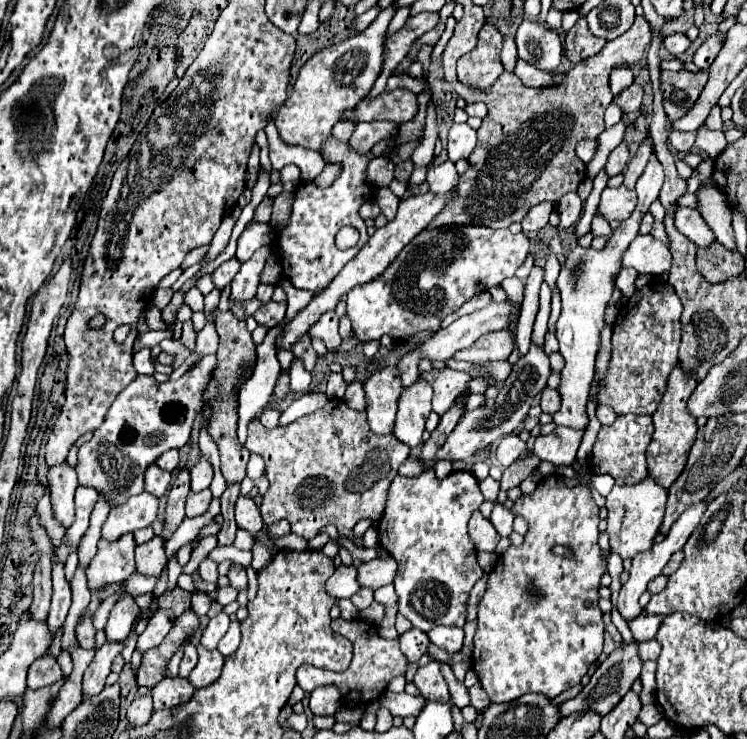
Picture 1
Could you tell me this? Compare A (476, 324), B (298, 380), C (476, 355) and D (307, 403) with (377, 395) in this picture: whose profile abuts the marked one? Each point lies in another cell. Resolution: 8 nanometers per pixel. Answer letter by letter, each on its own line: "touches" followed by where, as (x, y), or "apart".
A: touches (400, 376)
B: apart
C: apart
D: apart

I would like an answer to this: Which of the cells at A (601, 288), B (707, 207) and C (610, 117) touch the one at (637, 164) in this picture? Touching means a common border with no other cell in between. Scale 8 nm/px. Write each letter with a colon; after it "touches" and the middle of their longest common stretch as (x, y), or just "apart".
A: touches (642, 172)
B: apart
C: apart

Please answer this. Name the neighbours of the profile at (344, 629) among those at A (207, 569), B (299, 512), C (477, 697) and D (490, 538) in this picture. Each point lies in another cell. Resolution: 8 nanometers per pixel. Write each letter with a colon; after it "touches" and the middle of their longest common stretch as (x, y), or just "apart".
A: apart
B: apart
C: apart
D: apart

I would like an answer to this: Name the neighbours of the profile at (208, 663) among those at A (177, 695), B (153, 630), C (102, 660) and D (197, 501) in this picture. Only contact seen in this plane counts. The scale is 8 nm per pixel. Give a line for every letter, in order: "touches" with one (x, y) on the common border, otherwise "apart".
A: touches (191, 683)
B: apart
C: apart
D: apart

